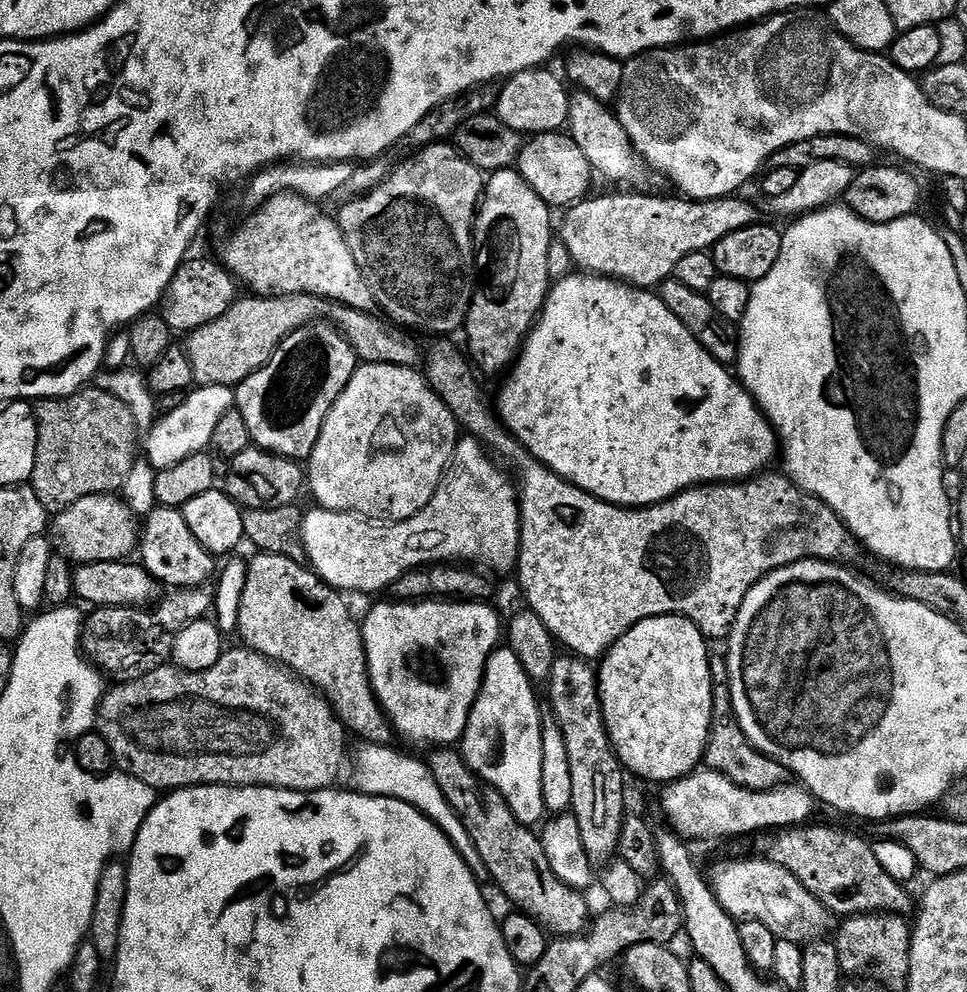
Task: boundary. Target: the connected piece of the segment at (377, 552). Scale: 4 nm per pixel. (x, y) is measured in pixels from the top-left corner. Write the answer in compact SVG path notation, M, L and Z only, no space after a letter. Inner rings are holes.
M461 439L432 501L417 516L391 526L351 512L327 512L319 506L313 512L305 511L302 539L311 571L344 594L385 591L407 572L445 562L473 560L496 572L513 571L520 559L518 492L513 481L508 481L509 473L496 468L487 455L491 456L479 440Z

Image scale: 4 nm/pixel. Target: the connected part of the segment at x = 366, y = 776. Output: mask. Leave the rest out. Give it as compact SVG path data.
M368 746L360 756L360 772L356 776L355 787L366 796L389 796L391 800L401 800L407 804L416 805L419 812L424 813L433 824L437 824L452 841L452 845L460 851L461 856L472 858L476 856L476 847L460 821L460 815L448 805L448 800L442 794L438 782L432 777L431 767L412 756L403 756L395 752L392 746Z

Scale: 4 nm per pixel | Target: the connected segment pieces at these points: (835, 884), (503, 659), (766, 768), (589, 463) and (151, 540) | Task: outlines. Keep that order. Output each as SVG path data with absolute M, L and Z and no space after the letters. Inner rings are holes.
M813 823L811 826L797 826L791 830L784 830L766 852L767 859L772 863L790 870L810 894L814 894L828 909L829 913L840 915L840 918L848 918L853 914L908 914L913 911L914 900L908 897L908 892L901 881L895 880L878 862L876 849L870 843L867 844L860 836L852 832L843 832L840 828L823 828L822 825Z
M504 646L493 652L484 672L484 687L472 707L468 729L464 731L462 755L483 783L499 790L512 813L523 824L536 826L546 816L543 798L544 720L532 686L528 672L510 647Z
M713 655L712 683L714 688L714 712L718 719L708 737L706 749L706 764L709 769L720 772L730 778L740 788L749 788L755 792L773 792L775 788L785 787L789 783L790 773L786 766L782 766L774 758L762 754L746 738L740 728L740 723L734 719L734 695L727 688L728 664L722 657Z
M576 275L580 276L568 276L565 280L555 281L542 311L544 324L537 323L531 330L531 333L536 336L536 344L532 344L532 348L523 345L524 361L520 360L511 369L512 377L500 392L498 415L503 420L505 428L527 448L528 453L535 460L539 460L563 480L567 480L575 488L581 488L583 492L589 492L594 498L605 500L608 504L618 504L621 508L648 510L697 485L712 486L717 482L744 482L749 478L759 477L761 475L759 472L775 456L777 459L778 437L776 429L772 427L767 416L760 411L756 401L748 393L748 389L738 382L733 373L732 376L728 373L731 371L725 365L719 364L696 341L694 334L690 334L690 330L686 330L686 326L682 326L682 322L678 322L678 318L674 318L670 310L666 310L666 306L655 291L634 288L606 276ZM548 336L564 336L564 344L568 344L568 348L564 348L564 368L540 368L540 360L544 360L544 352L548 352L548 344L540 344L540 340L548 340Z
M153 507L148 521L142 524L142 535L138 540L138 560L144 569L162 586L168 584L175 590L200 590L205 587L208 579L218 572L218 560L206 551L198 538L186 526L186 518L179 508Z

